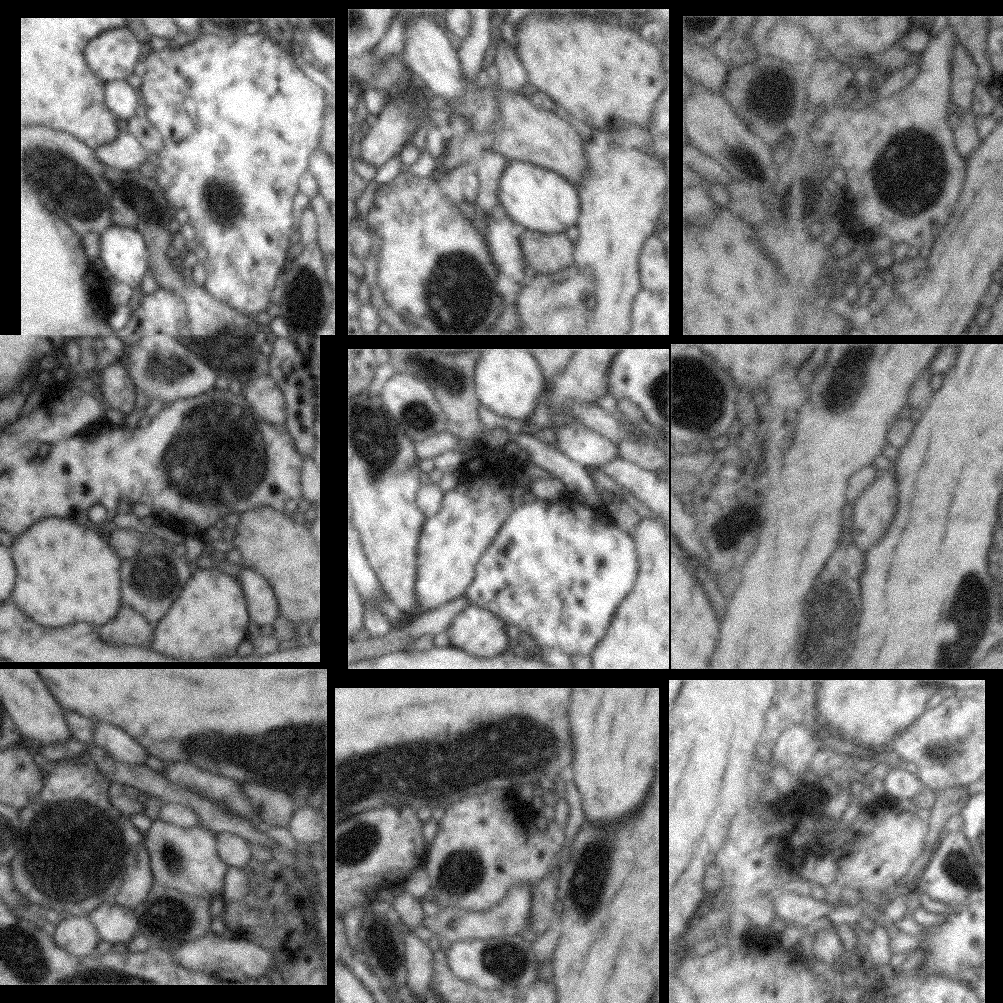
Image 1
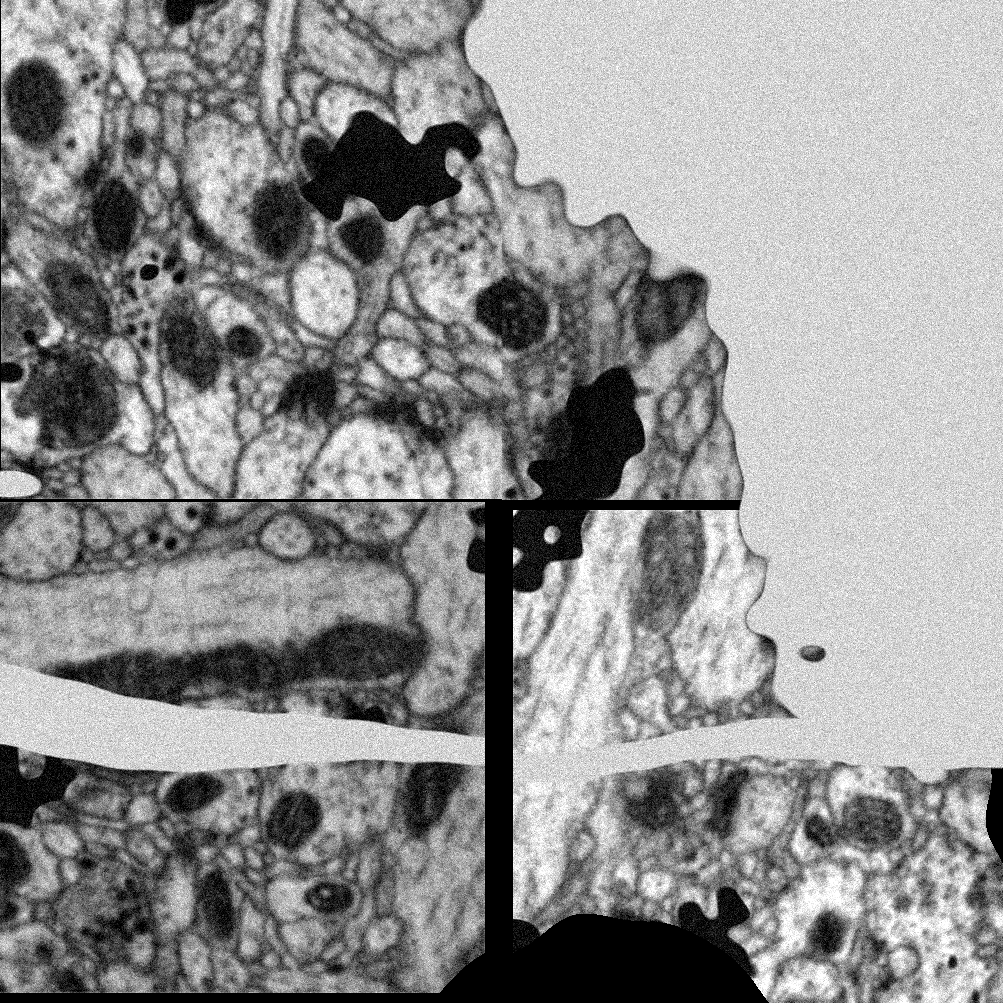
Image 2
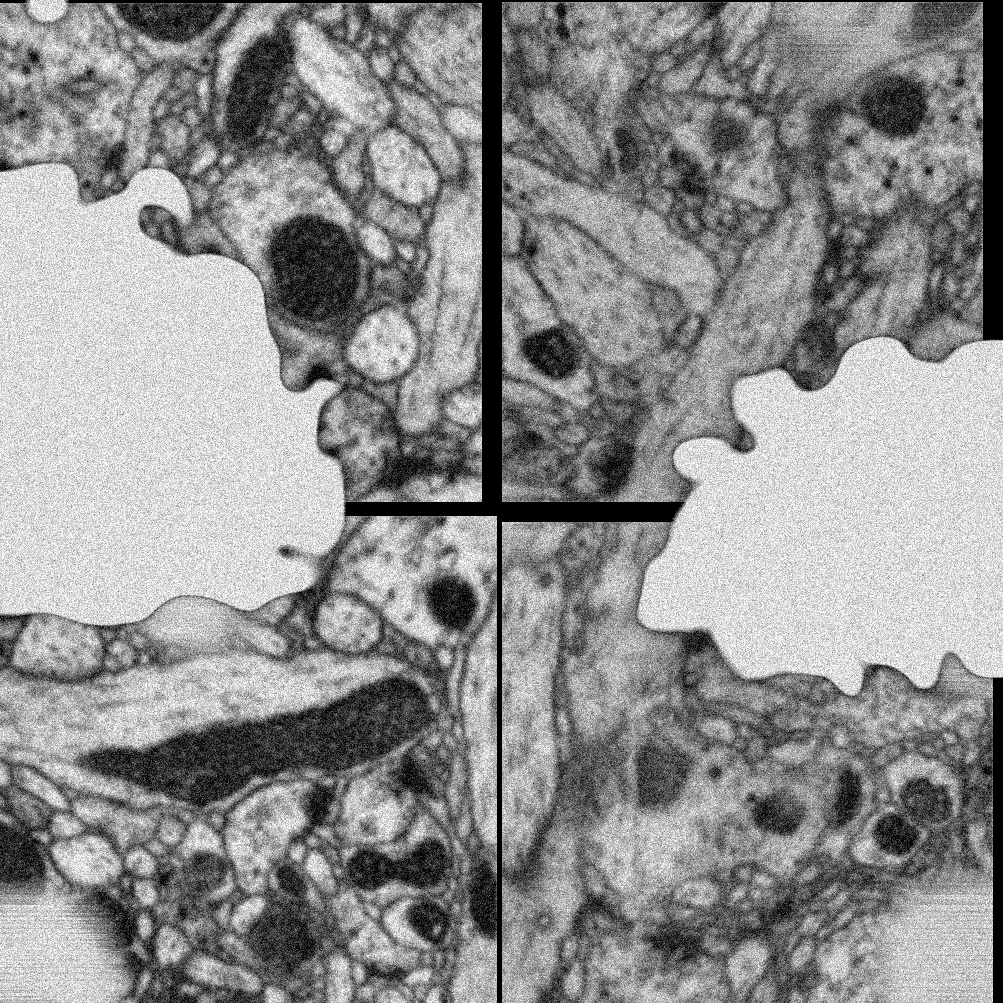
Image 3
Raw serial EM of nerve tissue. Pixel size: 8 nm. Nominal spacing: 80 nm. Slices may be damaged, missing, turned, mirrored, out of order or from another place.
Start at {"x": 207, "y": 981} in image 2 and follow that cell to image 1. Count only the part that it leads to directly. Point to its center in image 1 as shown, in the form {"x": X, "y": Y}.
{"x": 359, "y": 1001}

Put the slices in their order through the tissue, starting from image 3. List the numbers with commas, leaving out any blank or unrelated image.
3, 1, 2

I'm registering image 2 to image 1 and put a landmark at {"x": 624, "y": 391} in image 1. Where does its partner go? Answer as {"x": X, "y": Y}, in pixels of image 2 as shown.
{"x": 445, "y": 309}

